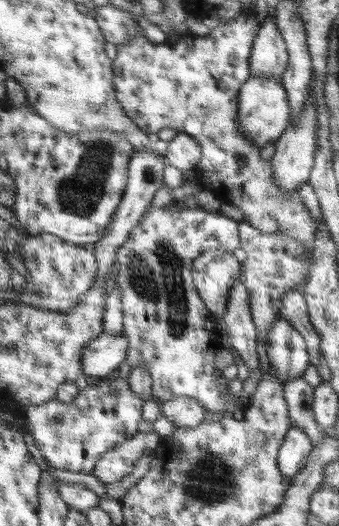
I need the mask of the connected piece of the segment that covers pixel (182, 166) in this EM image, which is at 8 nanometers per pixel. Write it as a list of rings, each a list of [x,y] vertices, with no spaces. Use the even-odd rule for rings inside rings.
[[[177,133],[174,140],[168,142],[165,159],[170,166],[188,172],[199,164],[201,154],[201,147],[192,136]]]

